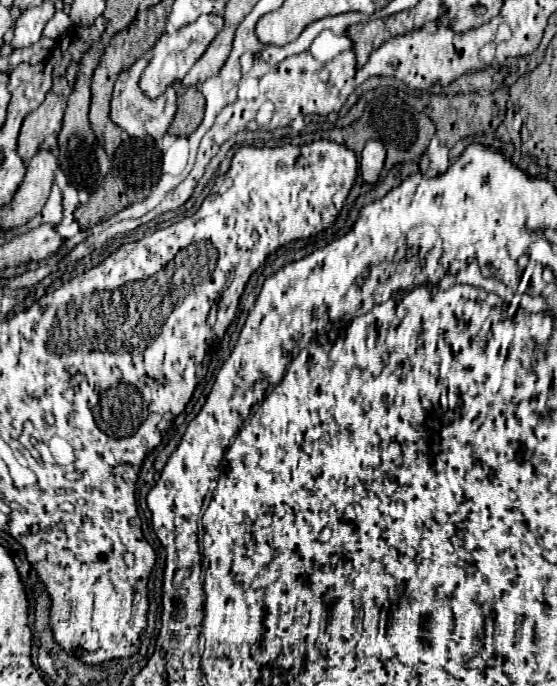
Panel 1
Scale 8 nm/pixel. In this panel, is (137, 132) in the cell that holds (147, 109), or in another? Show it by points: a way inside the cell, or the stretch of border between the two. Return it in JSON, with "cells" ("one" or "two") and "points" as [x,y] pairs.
{"cells":"one","points":[[138,121]]}

